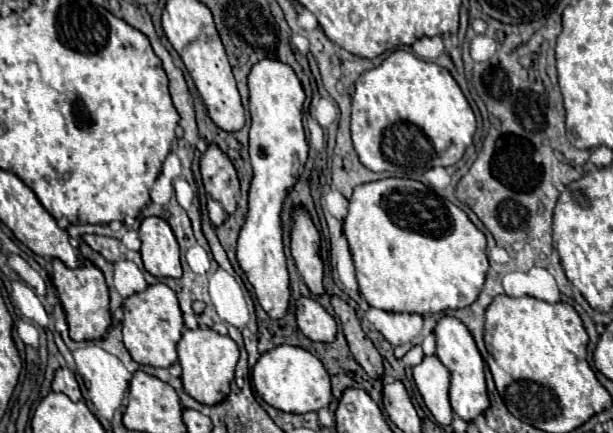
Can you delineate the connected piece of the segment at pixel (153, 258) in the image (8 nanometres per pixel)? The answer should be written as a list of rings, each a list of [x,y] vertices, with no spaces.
[[[150,216],[140,224],[140,254],[144,262],[144,270],[148,270],[156,278],[180,278],[180,248],[172,228],[166,220],[158,216]]]

